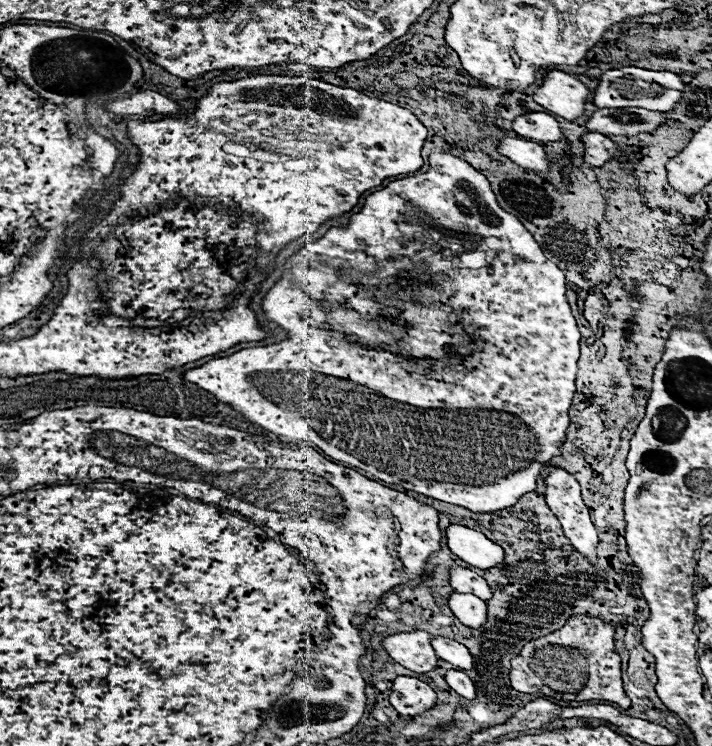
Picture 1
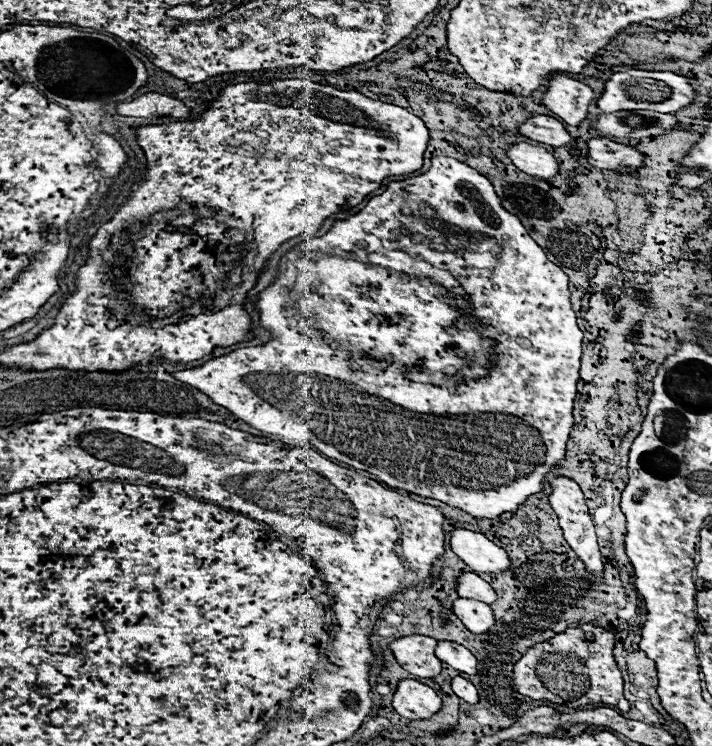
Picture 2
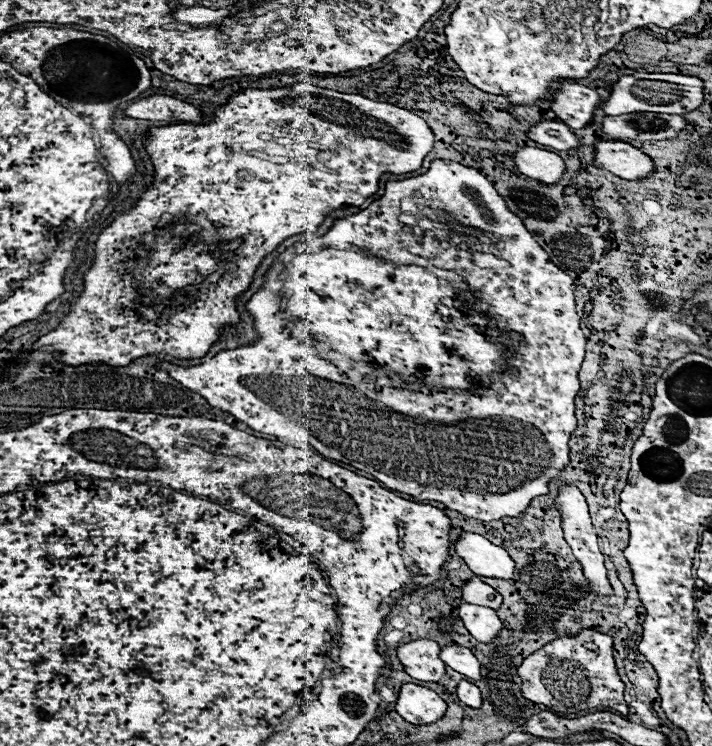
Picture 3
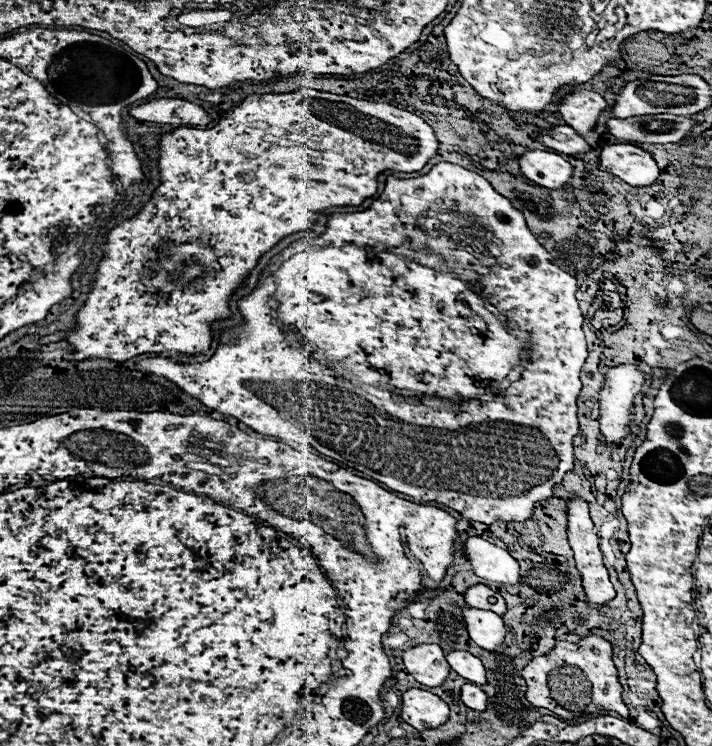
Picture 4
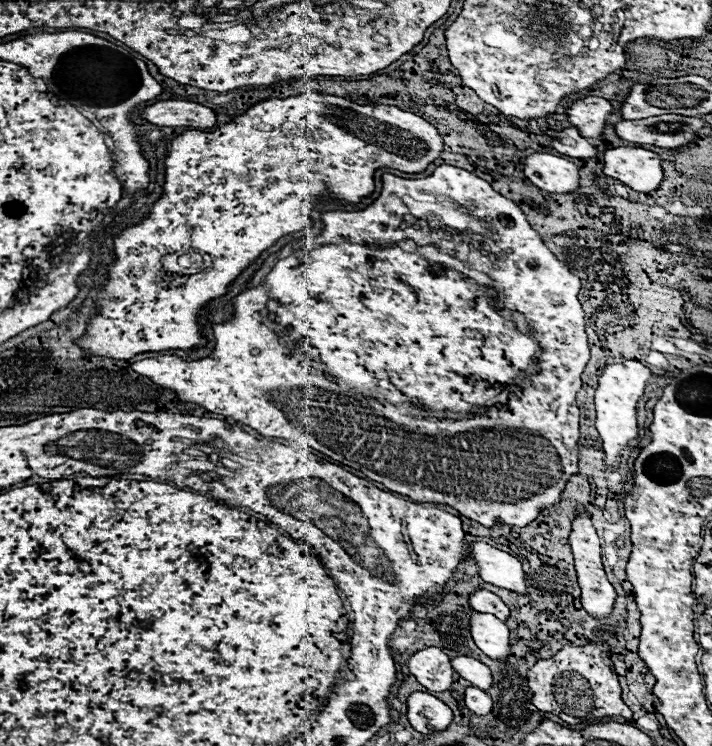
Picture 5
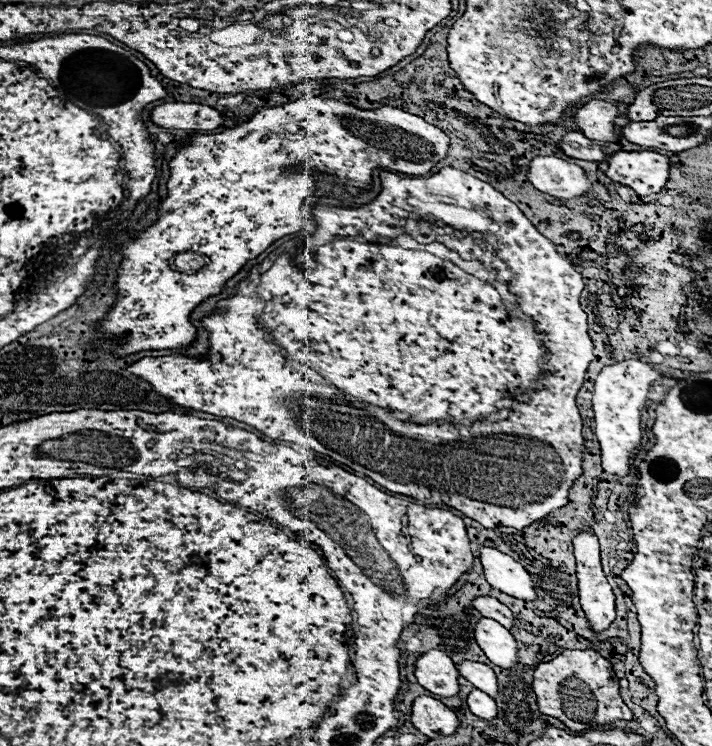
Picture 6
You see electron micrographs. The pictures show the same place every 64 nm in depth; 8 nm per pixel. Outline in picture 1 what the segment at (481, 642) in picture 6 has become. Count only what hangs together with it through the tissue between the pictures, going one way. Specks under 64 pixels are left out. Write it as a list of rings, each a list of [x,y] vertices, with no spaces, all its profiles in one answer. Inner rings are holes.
[[[452,592],[448,598],[448,606],[456,614],[456,618],[470,628],[480,628],[486,622],[486,602],[478,596]]]

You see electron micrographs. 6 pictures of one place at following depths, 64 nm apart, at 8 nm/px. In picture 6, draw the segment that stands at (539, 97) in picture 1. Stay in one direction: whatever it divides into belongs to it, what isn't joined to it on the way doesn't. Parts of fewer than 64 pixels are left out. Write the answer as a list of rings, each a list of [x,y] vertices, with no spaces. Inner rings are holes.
[[[588,100],[584,106],[576,108],[574,122],[590,140],[612,142],[614,136],[614,118],[618,110],[614,104],[604,100]]]

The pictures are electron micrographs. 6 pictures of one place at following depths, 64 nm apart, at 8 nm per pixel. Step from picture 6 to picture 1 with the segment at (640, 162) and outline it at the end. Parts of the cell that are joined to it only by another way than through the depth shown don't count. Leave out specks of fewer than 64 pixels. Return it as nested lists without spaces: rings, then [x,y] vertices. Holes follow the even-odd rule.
[[[586,132],[582,136],[582,142],[584,142],[584,162],[590,166],[602,166],[604,162],[612,160],[614,156],[622,156],[622,152],[616,148],[616,144],[602,134]]]

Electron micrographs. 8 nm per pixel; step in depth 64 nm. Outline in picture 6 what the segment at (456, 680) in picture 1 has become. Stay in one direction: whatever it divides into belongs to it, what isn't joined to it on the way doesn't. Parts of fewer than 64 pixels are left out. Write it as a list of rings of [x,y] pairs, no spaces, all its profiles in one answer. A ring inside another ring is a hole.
[[[476,688],[468,694],[466,702],[468,702],[468,708],[472,710],[472,714],[476,714],[478,718],[488,720],[488,718],[496,716],[496,702],[488,694],[484,694],[484,692],[476,690]]]

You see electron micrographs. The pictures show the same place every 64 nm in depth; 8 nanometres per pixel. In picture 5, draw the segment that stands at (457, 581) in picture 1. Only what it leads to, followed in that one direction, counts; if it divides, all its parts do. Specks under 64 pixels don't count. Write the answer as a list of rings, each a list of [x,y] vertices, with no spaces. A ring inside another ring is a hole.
[[[476,590],[476,592],[472,592],[472,594],[470,594],[470,606],[472,606],[474,610],[478,610],[478,612],[494,614],[494,616],[498,616],[500,620],[506,620],[508,614],[510,614],[508,606],[506,606],[496,594],[492,594],[492,592],[488,592],[488,590]]]

